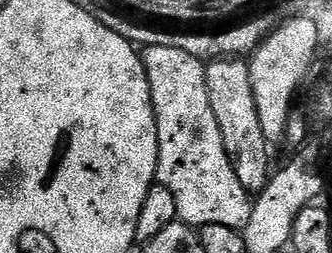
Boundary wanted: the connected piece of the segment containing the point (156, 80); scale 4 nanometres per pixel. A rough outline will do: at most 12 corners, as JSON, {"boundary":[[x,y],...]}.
{"boundary":[[141,57],[155,181],[178,221],[242,231],[253,202],[217,124],[204,59]]}

